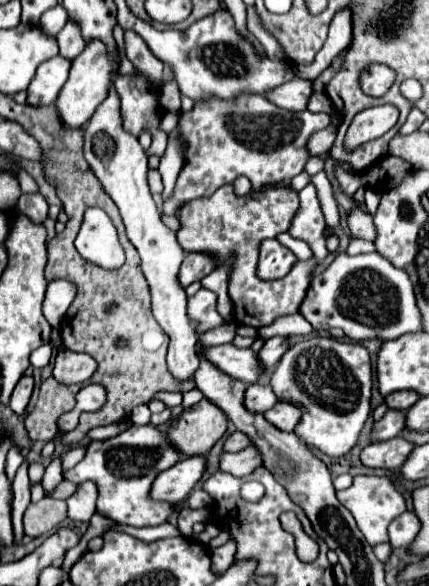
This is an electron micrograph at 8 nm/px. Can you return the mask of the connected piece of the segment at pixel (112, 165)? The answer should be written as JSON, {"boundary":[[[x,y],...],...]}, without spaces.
{"boundary":[[[113,85],[109,89],[107,99],[99,105],[99,111],[95,111],[95,115],[85,127],[85,157],[93,173],[101,181],[105,193],[119,207],[123,223],[127,227],[127,237],[141,255],[141,269],[151,287],[153,315],[161,325],[161,329],[171,339],[169,353],[167,353],[167,367],[175,379],[191,379],[195,369],[199,367],[197,349],[195,349],[197,333],[191,319],[187,319],[187,295],[185,289],[179,287],[179,277],[177,277],[185,251],[179,247],[175,233],[161,221],[161,213],[147,185],[147,155],[139,145],[137,137],[125,133],[121,127],[119,97],[113,91]]]}

